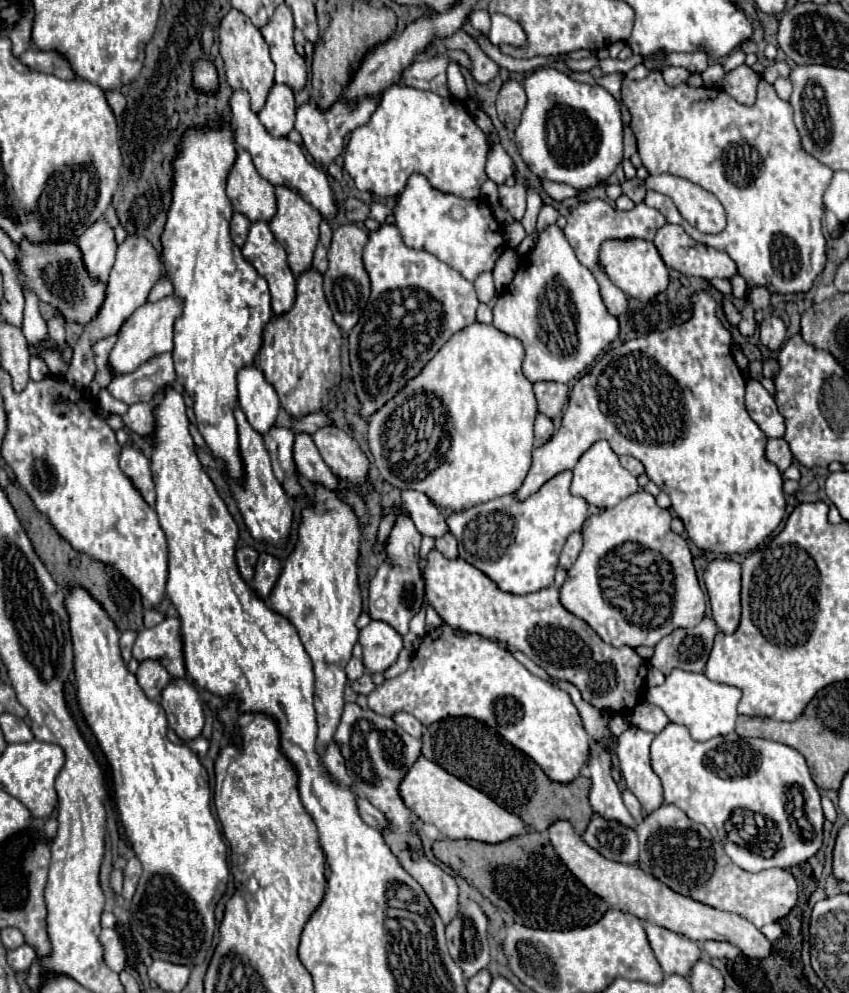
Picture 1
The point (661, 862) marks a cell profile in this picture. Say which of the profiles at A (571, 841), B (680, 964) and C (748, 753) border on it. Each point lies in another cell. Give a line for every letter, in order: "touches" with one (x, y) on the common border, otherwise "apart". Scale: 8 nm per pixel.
A: touches (695, 899)
B: apart
C: touches (721, 843)

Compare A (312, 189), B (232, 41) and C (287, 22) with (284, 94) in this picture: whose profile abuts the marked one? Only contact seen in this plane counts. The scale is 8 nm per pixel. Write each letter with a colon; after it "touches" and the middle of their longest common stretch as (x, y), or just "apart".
A: touches (267, 130)
B: touches (266, 98)
C: touches (287, 86)

